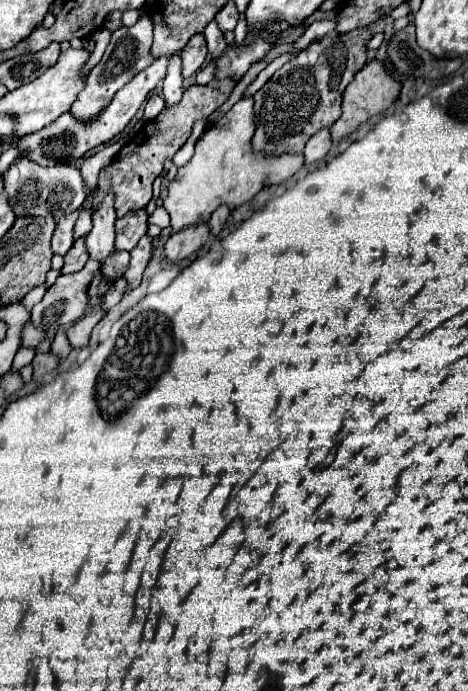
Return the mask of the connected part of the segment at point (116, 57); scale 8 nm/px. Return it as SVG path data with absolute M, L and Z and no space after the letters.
M142 15L134 27L116 29L110 37L110 43L106 47L102 61L90 71L90 77L88 81L84 81L84 89L80 91L80 97L76 97L70 113L78 121L96 119L102 113L102 109L106 109L108 101L112 101L116 91L122 89L134 75L138 75L154 61L150 55L150 45L152 45L152 21L148 15Z

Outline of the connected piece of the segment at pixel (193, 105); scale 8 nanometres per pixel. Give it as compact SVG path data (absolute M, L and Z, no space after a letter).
M212 79L208 85L192 85L192 87L188 87L178 105L166 109L164 113L160 113L156 117L154 133L148 135L146 131L142 131L140 135L130 139L122 147L122 151L118 153L114 163L100 171L100 185L98 185L98 193L94 197L94 207L104 199L104 195L108 191L116 193L117 218L124 217L128 211L136 211L136 209L146 207L148 201L152 199L152 183L162 173L164 161L172 159L174 153L186 143L186 139L190 137L194 121L210 117L230 97L234 85L236 83L232 83L230 79L224 79L224 81Z

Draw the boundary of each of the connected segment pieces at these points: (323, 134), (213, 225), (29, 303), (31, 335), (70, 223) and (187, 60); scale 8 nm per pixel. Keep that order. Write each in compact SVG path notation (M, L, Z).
M320 129L320 133L314 133L304 149L304 157L306 157L306 163L314 163L314 161L320 161L326 157L326 153L330 151L332 147L332 137L330 137L330 131L328 129Z
M220 205L220 207L212 213L212 217L208 219L208 225L210 225L210 229L212 229L212 235L220 235L222 225L224 225L224 221L226 221L228 215L230 215L230 207L228 207L228 205Z
M44 283L44 285L38 285L36 289L32 289L32 291L22 299L22 303L24 303L28 309L32 309L34 305L42 299L46 293L46 289L48 289L48 285L46 285L46 283Z
M30 323L24 327L24 331L22 331L22 345L24 345L24 347L36 349L36 345L38 345L42 339L44 339L44 331L36 329L36 327L30 325Z
M76 211L76 213L72 213L64 219L58 219L58 225L56 225L54 237L52 237L54 253L64 255L72 247L72 229L74 229L74 223L76 223L78 215L80 215L80 211Z
M194 35L188 41L188 45L180 51L180 57L182 57L182 77L190 79L192 75L196 75L202 69L202 65L206 63L206 55L208 55L208 49L206 49L204 35Z

